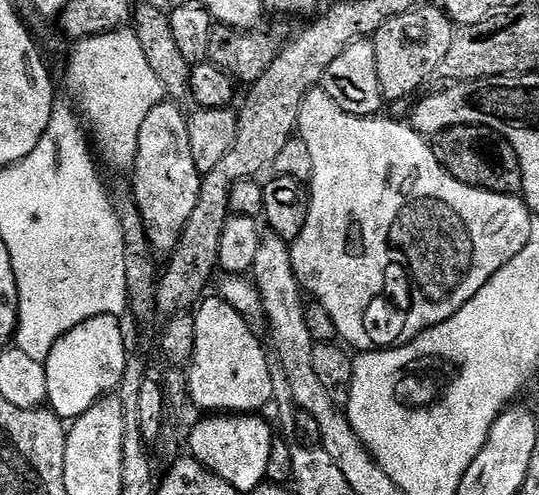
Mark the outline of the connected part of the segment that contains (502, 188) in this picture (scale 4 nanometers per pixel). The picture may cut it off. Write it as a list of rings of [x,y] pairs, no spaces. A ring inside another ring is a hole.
[[[450,127],[430,140],[437,161],[457,181],[498,195],[519,195],[523,189],[521,165],[513,145],[488,127]]]

